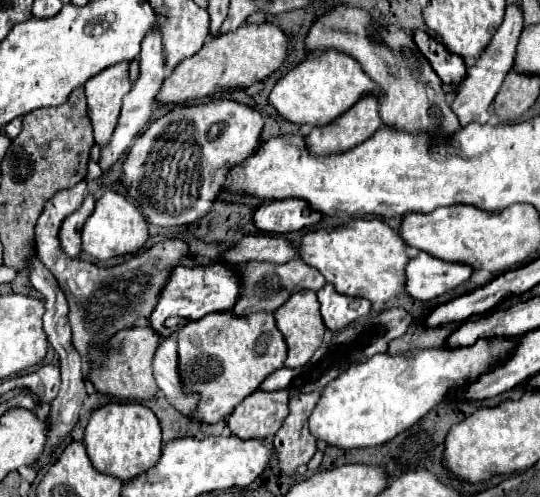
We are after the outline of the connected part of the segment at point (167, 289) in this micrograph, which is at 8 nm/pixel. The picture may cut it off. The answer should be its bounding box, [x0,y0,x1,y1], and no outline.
[148,262,240,338]

